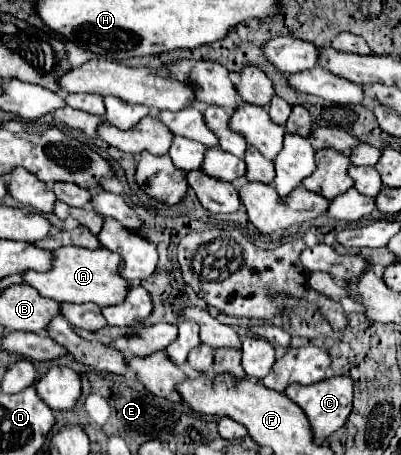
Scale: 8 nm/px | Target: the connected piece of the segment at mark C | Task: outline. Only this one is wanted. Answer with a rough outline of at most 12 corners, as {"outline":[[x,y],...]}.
{"outline":[[353,378],[289,384],[313,436],[339,430],[353,406]]}

